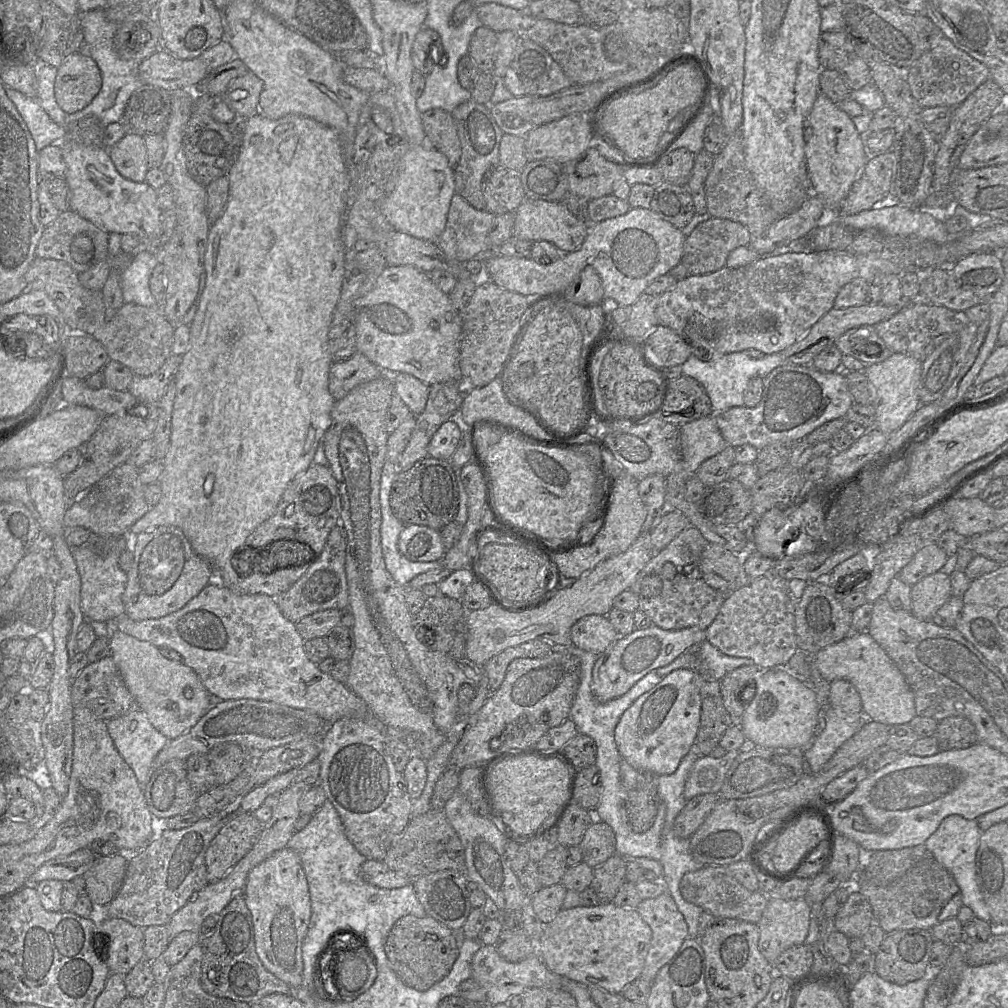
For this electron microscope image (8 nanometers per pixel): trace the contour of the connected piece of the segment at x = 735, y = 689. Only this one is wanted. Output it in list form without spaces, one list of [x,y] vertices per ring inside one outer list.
[[[756,665],[742,666],[728,673],[720,681],[724,707],[735,722],[743,717],[747,708],[739,701],[739,688],[749,680],[755,680],[761,671]]]

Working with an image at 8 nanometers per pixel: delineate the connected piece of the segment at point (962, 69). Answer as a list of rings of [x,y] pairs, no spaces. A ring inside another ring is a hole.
[[[940,35],[933,47],[907,69],[907,82],[911,93],[922,108],[955,107],[988,78],[989,69],[983,63],[956,47],[943,35]]]

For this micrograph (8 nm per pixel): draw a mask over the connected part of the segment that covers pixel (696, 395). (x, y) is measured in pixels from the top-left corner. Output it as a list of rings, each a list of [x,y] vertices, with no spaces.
[[[682,375],[669,381],[663,407],[656,417],[682,426],[710,415],[712,404],[703,385],[690,376]]]

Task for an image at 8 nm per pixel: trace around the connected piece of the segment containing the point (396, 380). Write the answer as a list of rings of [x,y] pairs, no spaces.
[[[407,373],[392,375],[394,394],[398,395],[407,405],[414,416],[423,412],[428,394],[429,385]]]

